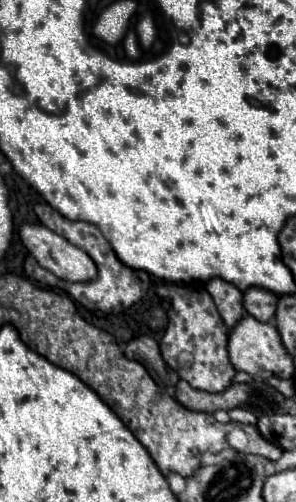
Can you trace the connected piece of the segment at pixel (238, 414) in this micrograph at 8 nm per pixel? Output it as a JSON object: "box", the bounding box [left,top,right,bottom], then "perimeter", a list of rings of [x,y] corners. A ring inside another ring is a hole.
{"box":[229,409,255,425],"perimeter":[[[231,409],[229,411],[229,417],[231,417],[231,421],[235,421],[235,423],[249,423],[249,425],[255,425],[255,415],[251,413],[251,411],[245,411],[245,409]]]}

